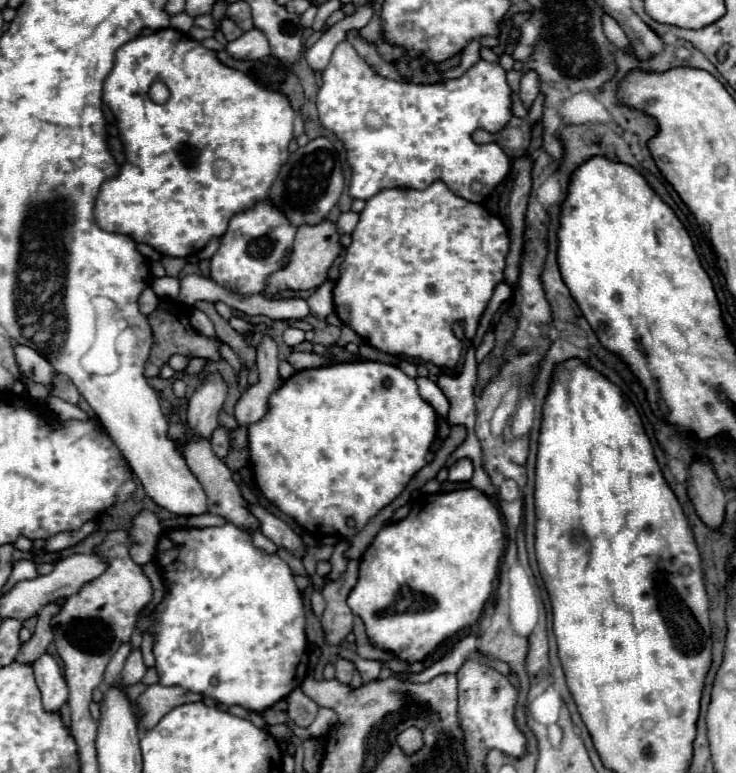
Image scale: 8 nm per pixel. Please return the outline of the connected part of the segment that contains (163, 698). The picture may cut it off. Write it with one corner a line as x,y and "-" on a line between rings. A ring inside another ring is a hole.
159,683
149,685
145,689
145,693
141,693
139,699
137,699
137,707
141,711
141,717
139,717
137,723
139,723
141,729
149,731
171,709
185,705
185,703
195,703
195,701
201,701
201,699
203,697
199,693
191,693
191,691
181,689
181,687
165,687
165,685
159,685

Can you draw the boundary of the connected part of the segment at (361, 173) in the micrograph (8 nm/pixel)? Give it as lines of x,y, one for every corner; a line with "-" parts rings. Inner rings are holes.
341,41
329,65
321,73
323,85
317,91
317,111
319,121
325,129
333,131
347,151
347,163
351,167
349,195
351,199
367,201
381,189
391,187
411,187
427,189
435,181
443,181
455,195
471,201
483,203
489,193
503,181
509,171
509,157
497,143
475,143
473,131
485,129
497,133
511,119
511,89
505,81
505,69
499,63
489,63
479,59
471,69
467,69
457,79
447,79
441,83
417,85
381,77
373,65
369,65
349,41
-
479,181
483,185
481,193
471,191
471,183

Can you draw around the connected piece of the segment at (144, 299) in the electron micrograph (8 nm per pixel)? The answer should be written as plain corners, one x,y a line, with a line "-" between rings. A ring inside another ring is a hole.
149,287
139,295
139,309
141,309
143,315
153,313
155,307
157,307
157,303
159,303
159,299
157,299
157,295
153,293
153,289
149,289

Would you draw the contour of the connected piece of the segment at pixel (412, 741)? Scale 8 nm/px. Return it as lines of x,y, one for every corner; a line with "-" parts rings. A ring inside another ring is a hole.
407,727
405,731
401,731
397,735
397,745
401,745
401,751
405,755
413,755
417,749
421,749
423,745
423,737
421,737
421,729
417,727

